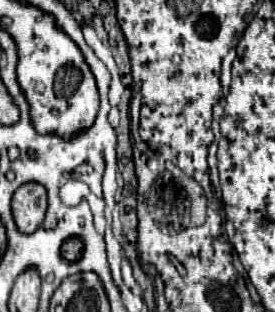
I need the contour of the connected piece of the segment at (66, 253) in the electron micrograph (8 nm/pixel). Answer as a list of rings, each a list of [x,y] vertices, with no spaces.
[[[72,237],[72,239],[68,239],[68,241],[62,245],[62,257],[64,257],[66,261],[78,261],[78,259],[82,257],[82,249],[84,249],[82,241],[76,239],[76,237]]]

